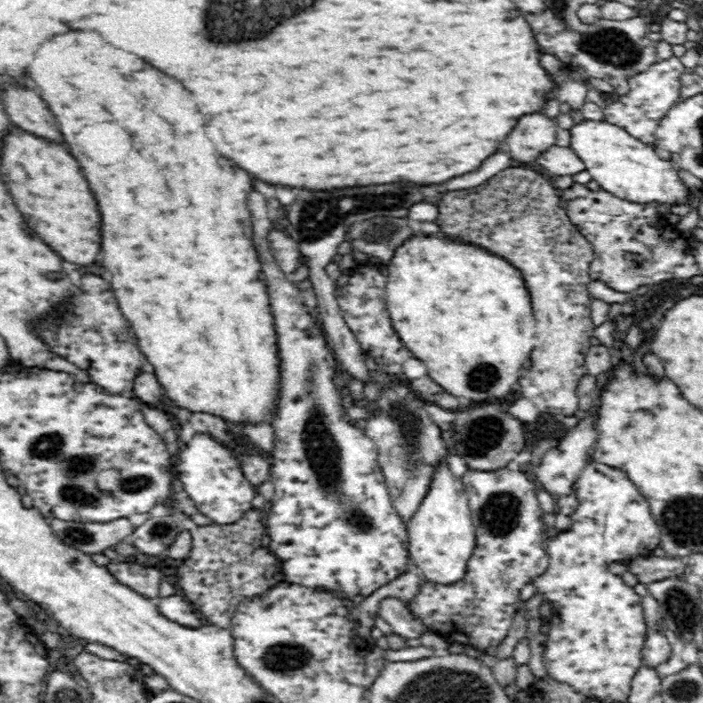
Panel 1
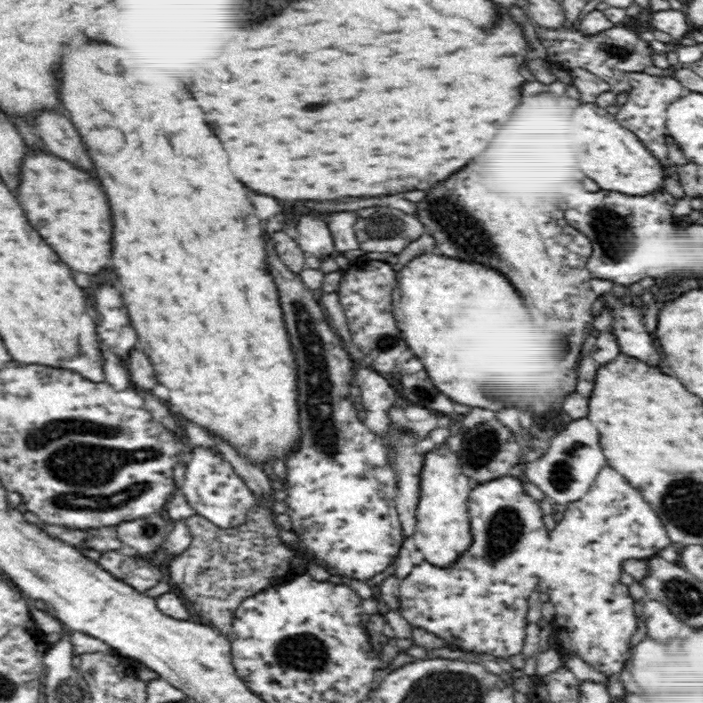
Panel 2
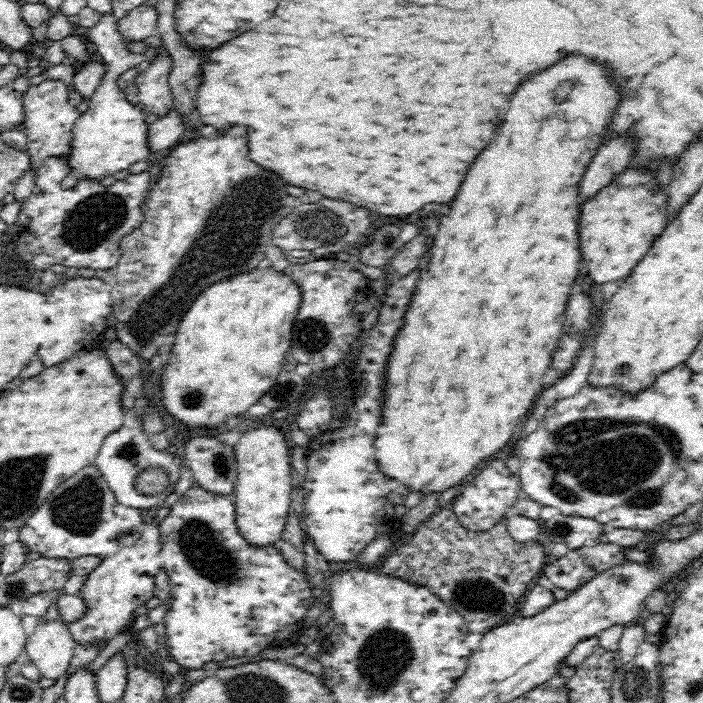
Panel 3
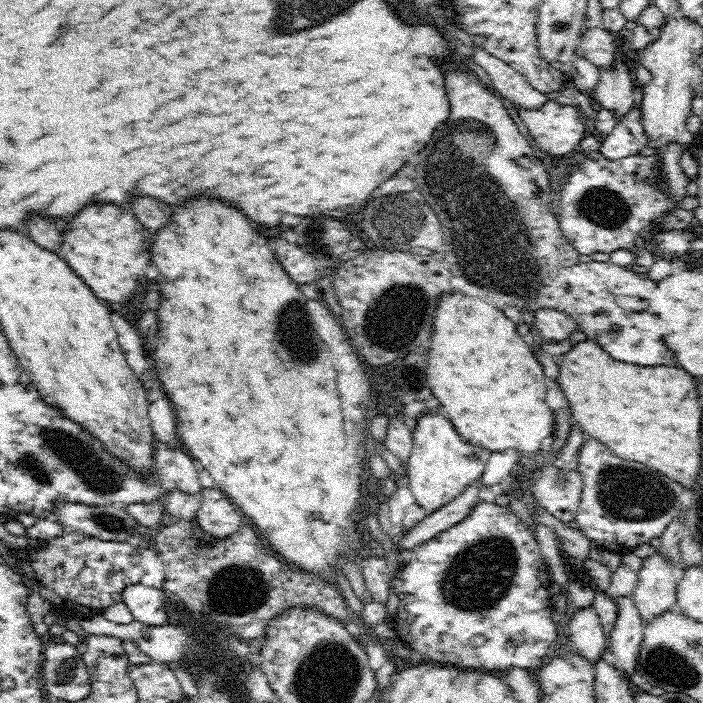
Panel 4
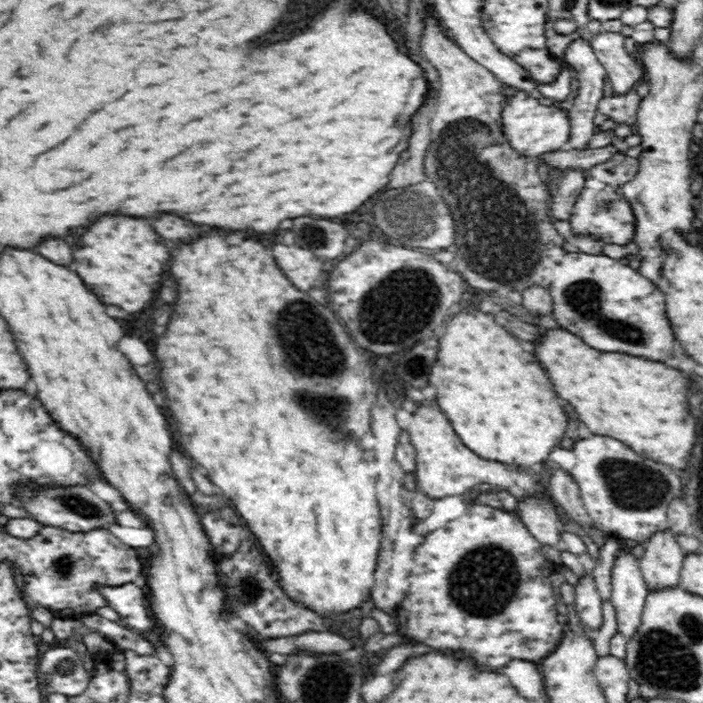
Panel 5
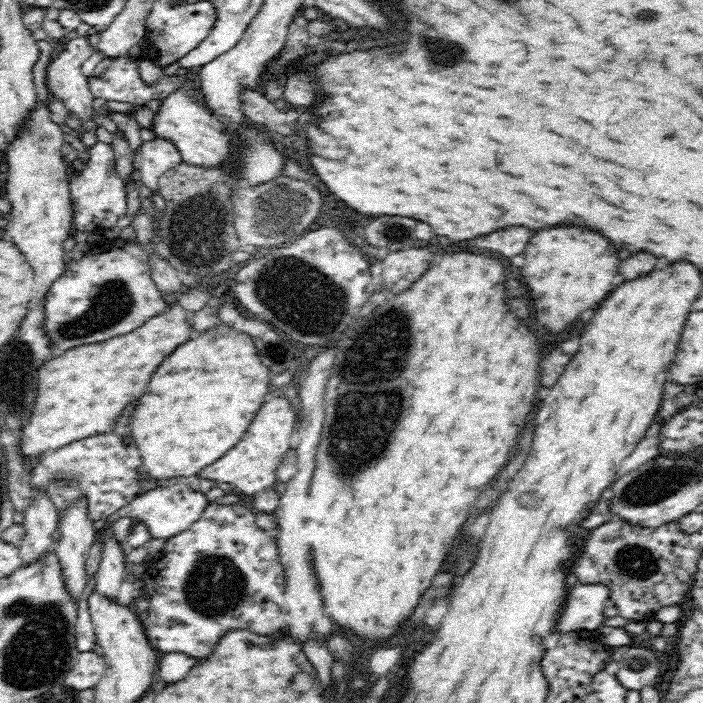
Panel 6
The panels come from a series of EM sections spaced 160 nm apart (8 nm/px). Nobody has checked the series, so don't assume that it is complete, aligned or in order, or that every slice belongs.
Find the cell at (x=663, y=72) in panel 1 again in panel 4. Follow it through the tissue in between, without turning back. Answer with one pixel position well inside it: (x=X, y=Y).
(x=628, y=139)

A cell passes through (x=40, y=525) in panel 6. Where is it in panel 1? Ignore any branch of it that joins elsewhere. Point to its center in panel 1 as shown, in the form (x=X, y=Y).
(x=645, y=696)

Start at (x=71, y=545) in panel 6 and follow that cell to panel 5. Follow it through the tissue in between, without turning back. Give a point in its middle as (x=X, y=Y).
(x=630, y=590)

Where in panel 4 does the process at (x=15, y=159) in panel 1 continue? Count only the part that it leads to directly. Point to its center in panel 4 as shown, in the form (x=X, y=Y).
(x=107, y=248)

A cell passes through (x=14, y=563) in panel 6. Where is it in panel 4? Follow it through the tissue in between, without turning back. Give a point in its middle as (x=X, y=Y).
(x=700, y=595)

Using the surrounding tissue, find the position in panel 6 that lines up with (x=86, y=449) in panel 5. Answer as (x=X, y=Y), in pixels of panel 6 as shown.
(x=616, y=449)

